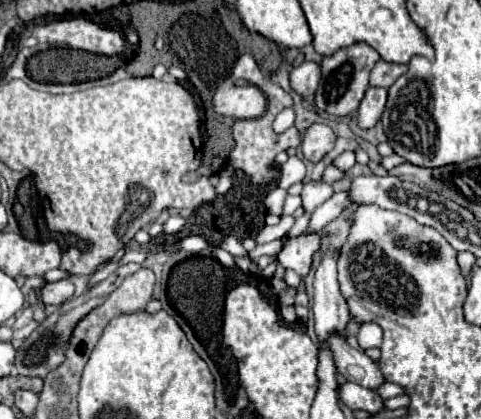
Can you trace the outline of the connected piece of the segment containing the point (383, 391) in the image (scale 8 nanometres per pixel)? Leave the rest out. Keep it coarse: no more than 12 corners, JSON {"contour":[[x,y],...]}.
{"contour":[[384,383],[376,391],[382,399],[406,395],[404,387]]}

